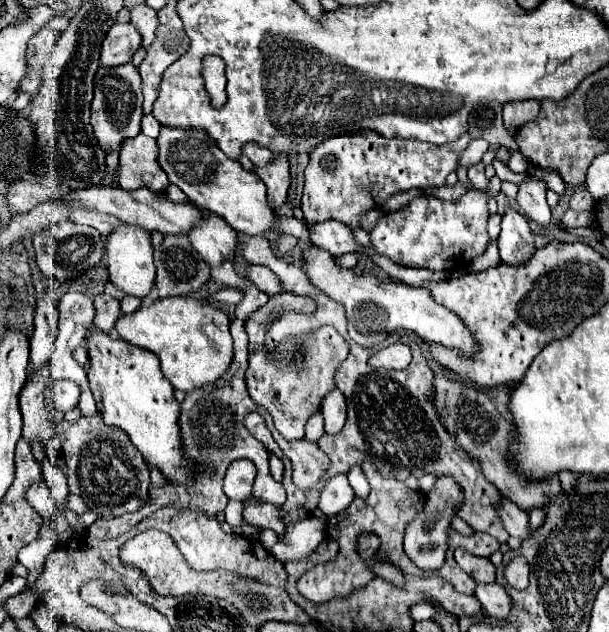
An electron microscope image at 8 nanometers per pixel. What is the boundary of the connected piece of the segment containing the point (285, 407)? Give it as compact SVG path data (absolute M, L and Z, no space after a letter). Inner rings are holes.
M283 292L277 296L271 296L265 306L255 310L247 322L245 330L249 336L249 370L247 370L247 388L255 404L263 406L275 422L275 428L281 432L287 440L299 440L303 438L303 426L311 418L311 412L317 412L321 408L323 396L327 392L335 390L335 372L339 364L349 356L349 344L335 332L335 328L319 328L317 332L311 332L307 336L307 344L297 344L295 340L285 340L279 346L279 352L275 356L267 356L267 350L263 346L267 328L271 322L287 312L289 308L293 312L309 314L309 302L313 302L307 296L295 296L291 292ZM333 342L337 344L333 346ZM337 352L337 358L329 358L327 354ZM331 384L331 388L329 388Z

